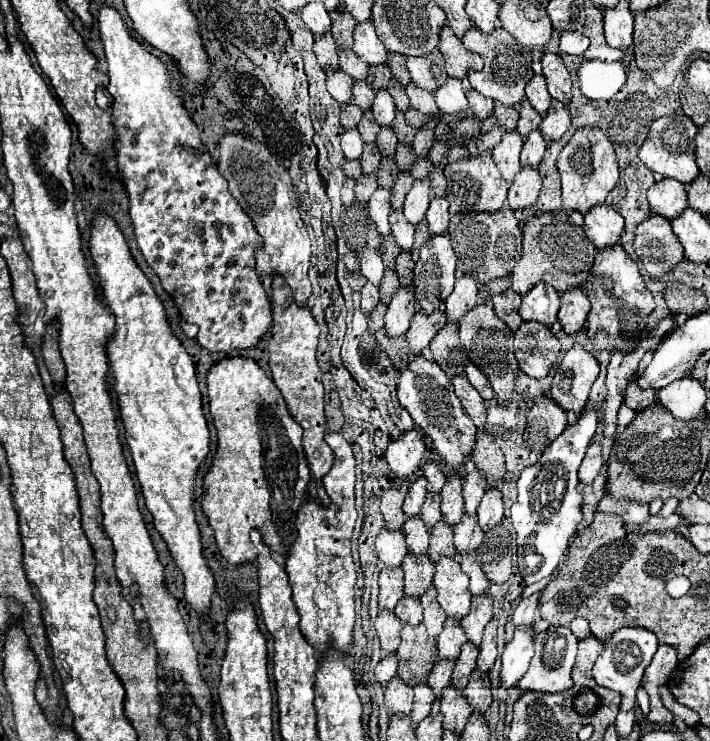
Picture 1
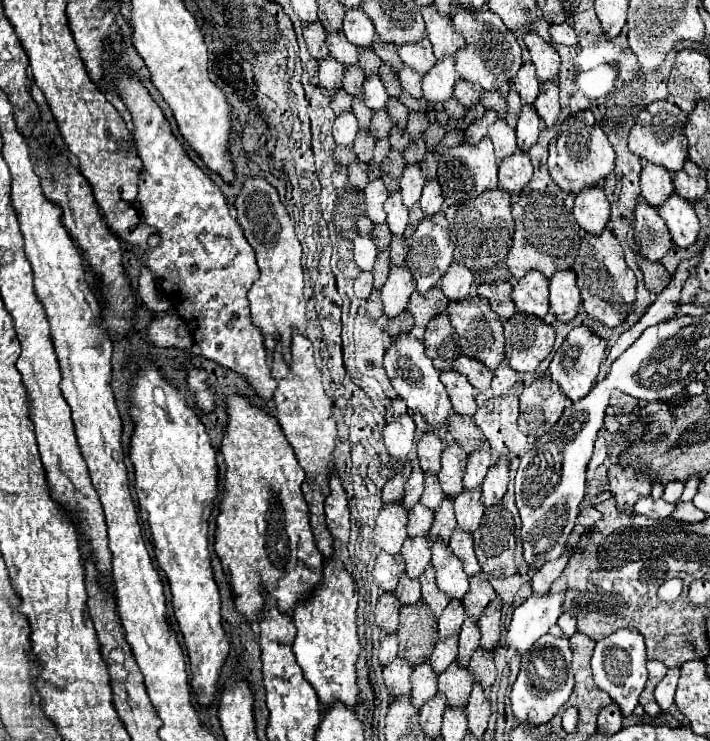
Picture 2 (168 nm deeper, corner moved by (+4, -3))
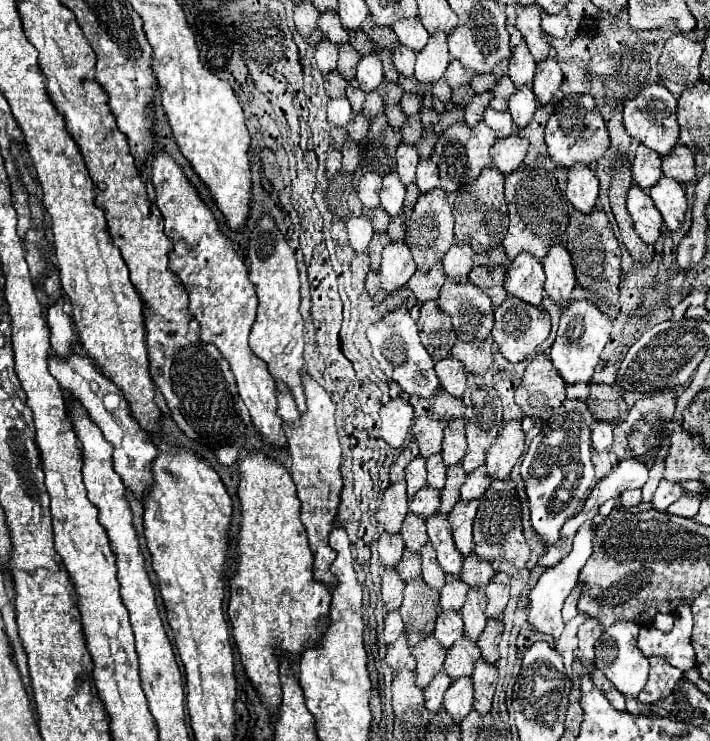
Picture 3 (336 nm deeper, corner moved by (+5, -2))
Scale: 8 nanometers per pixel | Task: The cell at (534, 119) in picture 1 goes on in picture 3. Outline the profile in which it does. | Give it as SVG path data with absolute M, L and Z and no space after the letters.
M503 77L497 87L493 89L493 101L491 101L491 107L495 107L497 111L503 111L507 109L507 101L511 97L511 93L515 91L515 85L511 83L509 77Z

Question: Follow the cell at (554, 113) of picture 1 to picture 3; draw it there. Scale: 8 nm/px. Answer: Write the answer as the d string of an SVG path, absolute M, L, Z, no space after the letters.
M549 57L547 61L537 63L533 93L541 105L547 105L553 99L553 95L561 87L561 83L563 83L563 73L561 73L555 59Z

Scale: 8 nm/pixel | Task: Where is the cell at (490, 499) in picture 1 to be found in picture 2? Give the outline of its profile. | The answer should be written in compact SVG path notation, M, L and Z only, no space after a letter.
M502 454L494 466L490 466L484 482L482 482L482 502L484 506L492 506L502 500L506 494L508 486L508 472L510 472L510 462L508 456Z

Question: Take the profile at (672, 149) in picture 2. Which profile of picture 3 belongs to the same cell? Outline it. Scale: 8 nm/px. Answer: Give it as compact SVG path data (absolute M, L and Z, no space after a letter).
M653 83L649 87L645 87L635 99L625 103L623 125L633 139L637 139L645 147L649 147L649 149L657 151L661 157L665 157L665 153L671 153L671 149L677 145L677 139L679 139L675 107L677 107L677 99L663 85Z

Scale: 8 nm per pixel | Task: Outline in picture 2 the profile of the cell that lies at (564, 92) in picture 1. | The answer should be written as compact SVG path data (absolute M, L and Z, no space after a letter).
M534 30L524 32L524 42L530 50L532 62L536 66L536 74L542 82L546 80L558 80L558 70L560 70L560 56L554 50L554 46L546 40L542 40Z

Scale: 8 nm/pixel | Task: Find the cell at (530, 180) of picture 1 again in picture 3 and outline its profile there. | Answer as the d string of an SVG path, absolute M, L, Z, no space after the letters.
M511 135L507 139L499 139L491 149L493 167L497 167L499 173L503 175L511 175L523 163L527 149L529 149L529 141L525 137Z

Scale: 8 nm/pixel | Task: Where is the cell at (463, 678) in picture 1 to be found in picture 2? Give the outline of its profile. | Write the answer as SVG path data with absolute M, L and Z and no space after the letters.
M468 616L462 624L462 630L458 634L460 638L460 646L458 646L458 660L462 664L468 664L472 654L476 652L476 648L480 646L480 628L478 628L478 622L476 618Z

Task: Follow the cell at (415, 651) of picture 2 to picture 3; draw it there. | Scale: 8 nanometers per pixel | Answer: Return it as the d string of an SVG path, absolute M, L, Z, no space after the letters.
M423 577L411 579L403 591L403 605L399 609L405 623L405 637L415 647L423 637L433 633L439 617L439 593L423 583Z

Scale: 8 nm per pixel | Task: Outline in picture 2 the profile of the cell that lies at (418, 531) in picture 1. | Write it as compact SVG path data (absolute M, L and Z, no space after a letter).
M418 502L418 504L408 512L408 534L410 534L410 536L428 534L432 522L434 522L434 512L428 510L422 502Z

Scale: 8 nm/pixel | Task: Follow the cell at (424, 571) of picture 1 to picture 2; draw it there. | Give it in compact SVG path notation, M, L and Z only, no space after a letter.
M426 534L404 540L402 556L404 556L404 562L406 562L406 574L410 578L418 578L424 572L424 568L428 566L430 546L432 546L432 542Z

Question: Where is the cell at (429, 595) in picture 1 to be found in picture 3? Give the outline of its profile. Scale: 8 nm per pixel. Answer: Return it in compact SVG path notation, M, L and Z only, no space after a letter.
M425 543L421 549L421 563L423 563L423 579L431 589L441 591L445 585L445 573L441 571L437 557L435 557L435 549L431 547L431 543Z

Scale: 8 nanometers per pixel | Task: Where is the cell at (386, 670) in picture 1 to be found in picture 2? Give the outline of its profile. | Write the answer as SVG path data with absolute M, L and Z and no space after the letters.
M386 634L380 644L380 662L386 666L392 660L392 656L396 656L396 654L398 654L398 636Z

